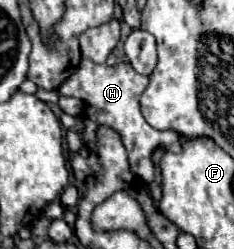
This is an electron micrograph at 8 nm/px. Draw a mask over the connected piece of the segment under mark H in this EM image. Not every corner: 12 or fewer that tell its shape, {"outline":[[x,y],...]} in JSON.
{"outline":[[82,59],[58,89],[84,115],[116,129],[130,169],[154,181],[156,147],[180,151],[176,131],[140,113],[148,77],[130,63]]}

